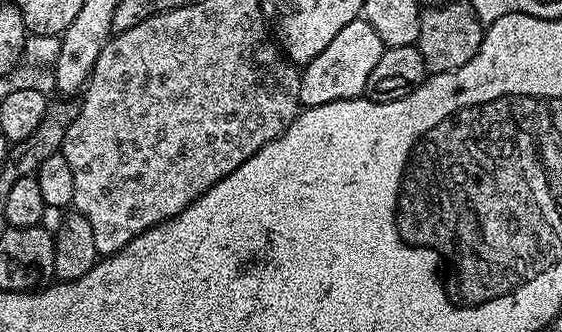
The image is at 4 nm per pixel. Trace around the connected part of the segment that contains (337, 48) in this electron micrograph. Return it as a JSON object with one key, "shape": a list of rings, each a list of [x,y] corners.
{"shape":[[[358,16],[354,22],[347,24],[336,34],[335,40],[315,56],[300,71],[301,83],[297,89],[297,100],[302,107],[308,108],[319,104],[331,104],[335,100],[347,100],[348,98],[359,98],[365,94],[367,76],[379,64],[379,56],[387,49],[385,41],[371,28],[364,17]]]}

